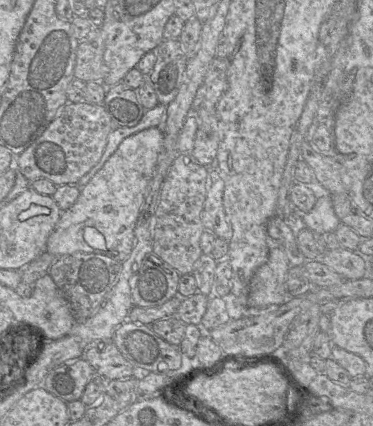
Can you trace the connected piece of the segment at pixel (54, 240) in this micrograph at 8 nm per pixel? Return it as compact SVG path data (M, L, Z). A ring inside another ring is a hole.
M158 127L125 138L103 167L80 190L76 202L61 213L48 237L46 252L54 257L76 252L95 253L123 263L134 246L134 229L163 141L164 134Z

